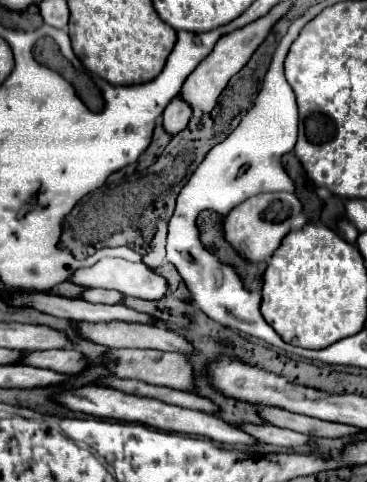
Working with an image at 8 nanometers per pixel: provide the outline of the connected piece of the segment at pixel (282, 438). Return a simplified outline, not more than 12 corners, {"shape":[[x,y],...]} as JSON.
{"shape":[[240,423],[258,441],[278,447],[296,447],[310,441],[308,435],[264,425]]}

